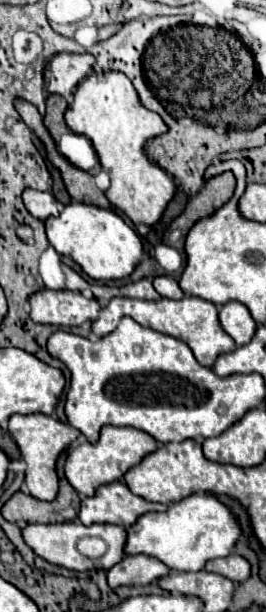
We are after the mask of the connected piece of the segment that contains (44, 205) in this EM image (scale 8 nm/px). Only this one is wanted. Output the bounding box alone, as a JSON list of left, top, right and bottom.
[23,189,57,221]

